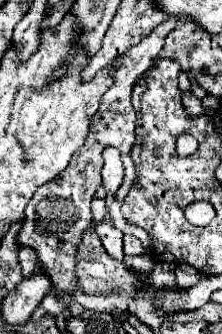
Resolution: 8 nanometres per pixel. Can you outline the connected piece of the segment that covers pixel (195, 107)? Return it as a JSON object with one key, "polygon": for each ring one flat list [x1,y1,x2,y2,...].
{"polygon":[[184,94,182,96,182,104,184,104,184,108,188,110,188,114,192,114,192,116,198,116,198,114,202,114,202,102,194,96,194,94]]}

